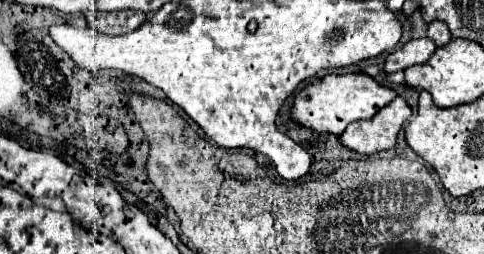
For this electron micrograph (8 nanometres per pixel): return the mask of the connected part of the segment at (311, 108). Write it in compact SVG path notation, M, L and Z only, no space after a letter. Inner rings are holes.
M346 73L346 75L326 75L324 79L304 87L292 101L290 115L294 123L326 135L342 135L344 129L360 119L374 117L384 105L388 105L396 93L390 87L378 85L372 77L360 73Z

